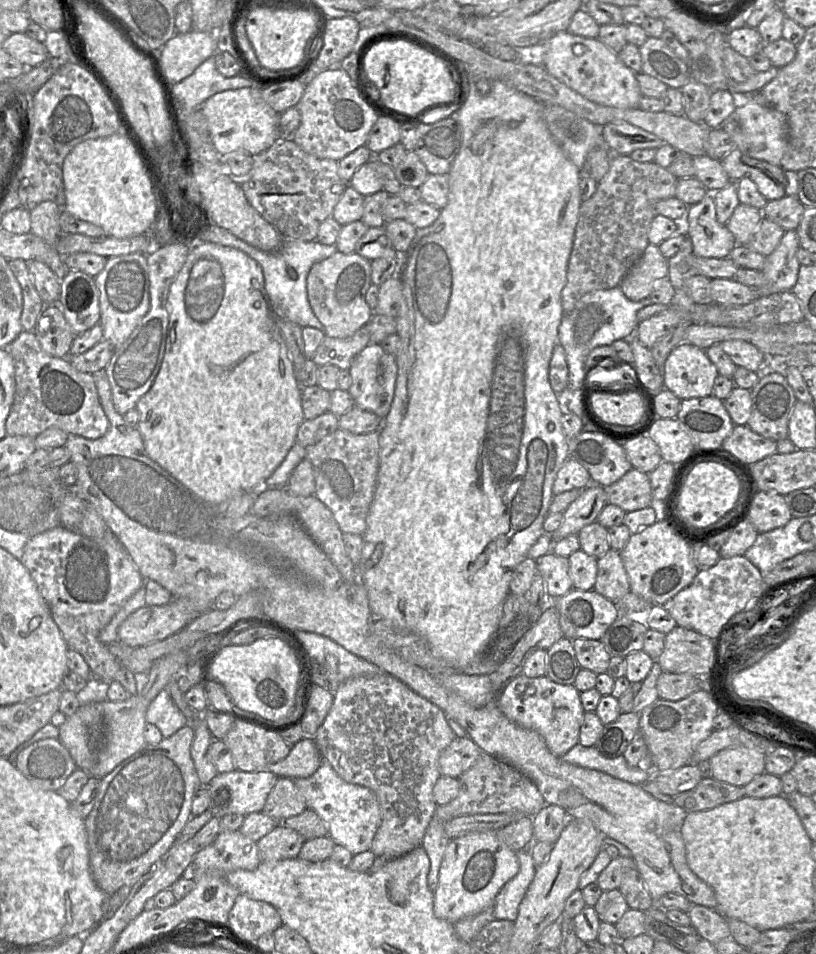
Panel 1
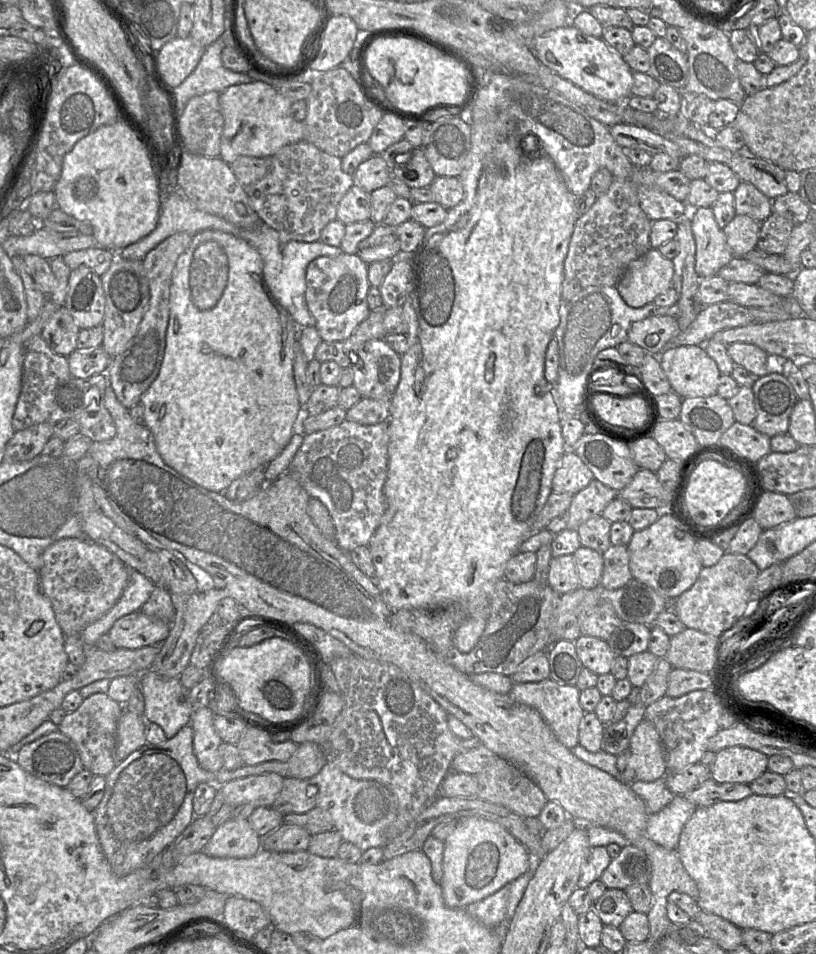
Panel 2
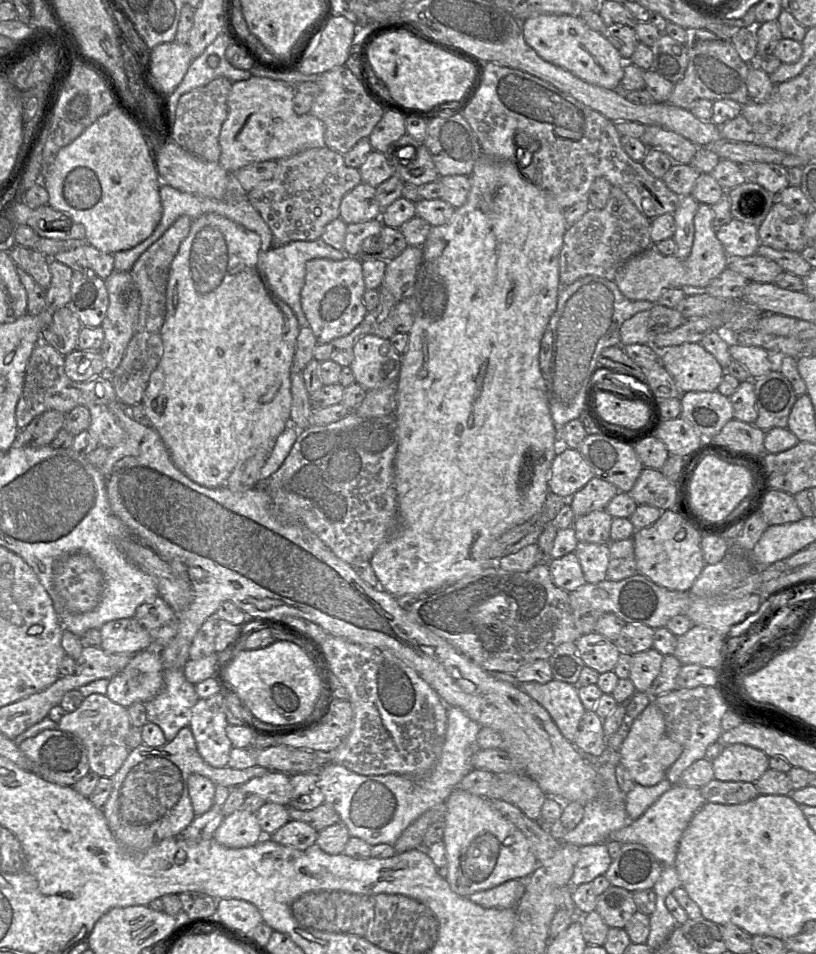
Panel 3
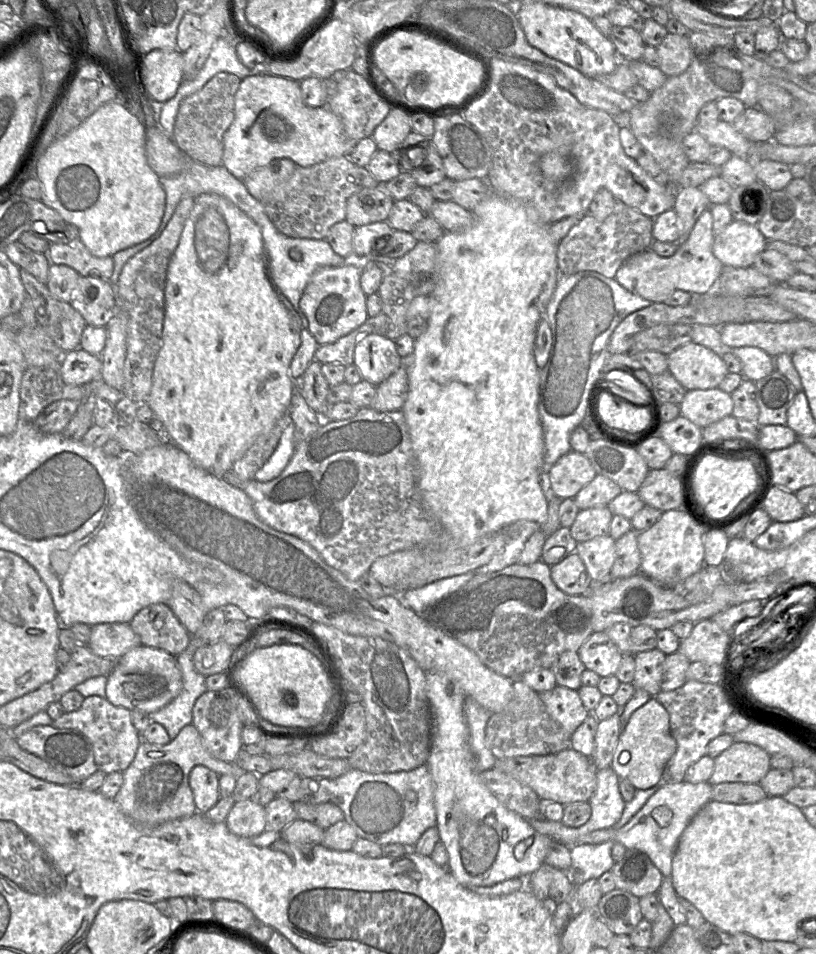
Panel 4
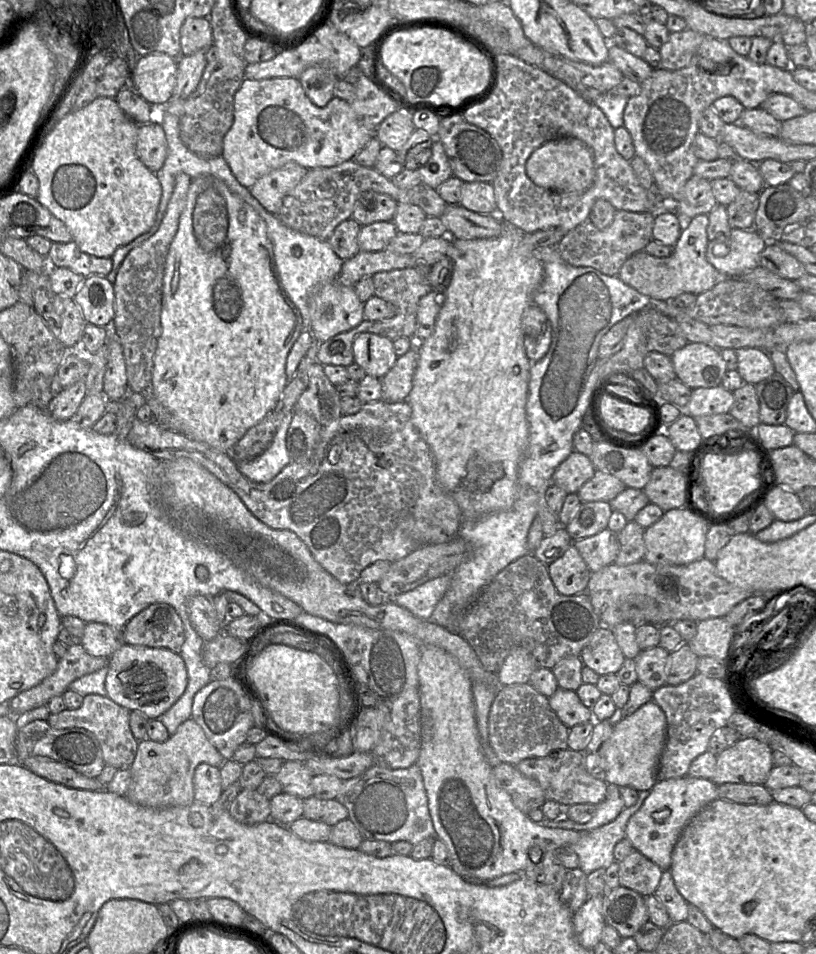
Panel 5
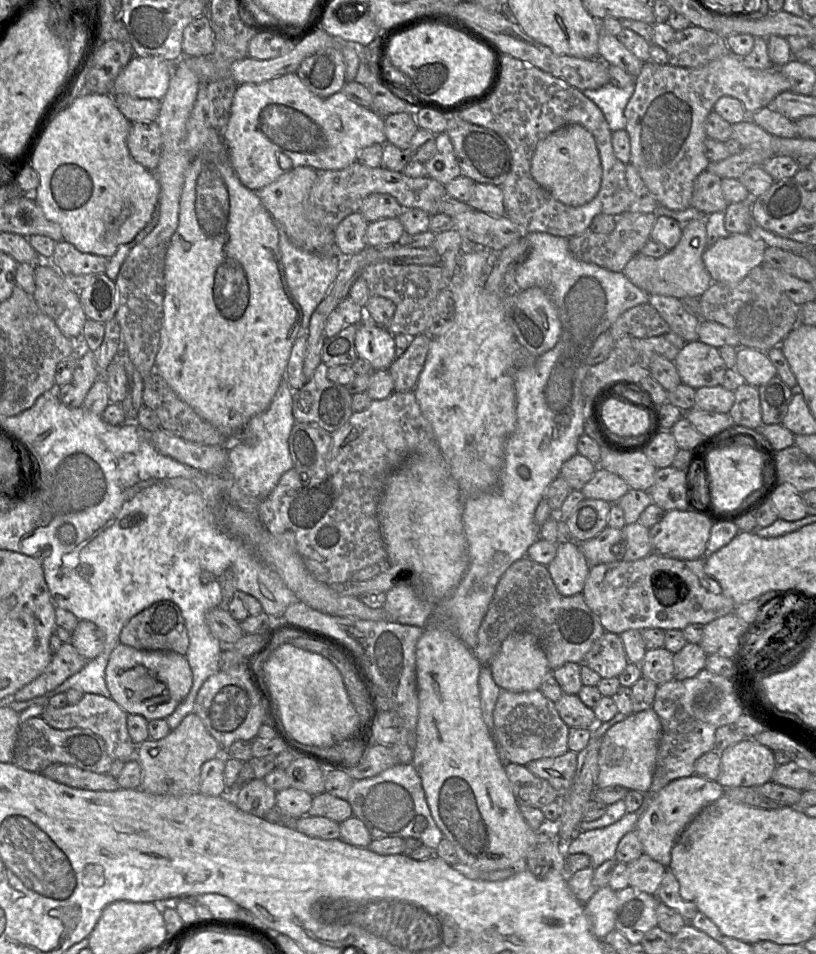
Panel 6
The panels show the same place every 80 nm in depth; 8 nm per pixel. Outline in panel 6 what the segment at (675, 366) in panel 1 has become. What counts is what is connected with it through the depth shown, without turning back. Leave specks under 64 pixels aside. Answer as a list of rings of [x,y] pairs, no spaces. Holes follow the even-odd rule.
[[[700,340],[686,342],[674,363],[681,382],[694,389],[722,385],[727,369],[719,350]]]

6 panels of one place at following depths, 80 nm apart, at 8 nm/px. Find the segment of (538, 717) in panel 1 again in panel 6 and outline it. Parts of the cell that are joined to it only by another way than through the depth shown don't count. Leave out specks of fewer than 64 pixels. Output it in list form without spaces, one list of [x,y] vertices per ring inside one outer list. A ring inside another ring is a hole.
[[[563,693],[554,706],[569,728],[593,729],[597,724],[594,711],[584,705],[577,695]]]

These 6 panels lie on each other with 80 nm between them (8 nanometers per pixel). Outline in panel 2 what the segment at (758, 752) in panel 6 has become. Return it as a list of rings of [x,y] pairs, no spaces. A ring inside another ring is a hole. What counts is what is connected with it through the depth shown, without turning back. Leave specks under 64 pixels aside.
[[[731,746],[716,753],[711,768],[712,779],[718,782],[750,784],[766,770],[768,757],[745,746]]]

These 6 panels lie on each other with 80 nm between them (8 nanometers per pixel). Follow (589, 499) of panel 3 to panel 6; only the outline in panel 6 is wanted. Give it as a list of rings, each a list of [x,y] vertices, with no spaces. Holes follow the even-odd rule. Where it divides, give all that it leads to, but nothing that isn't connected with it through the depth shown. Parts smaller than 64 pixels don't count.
[[[597,467],[593,477],[581,489],[586,499],[601,499],[616,503],[629,490],[629,485],[618,475]]]

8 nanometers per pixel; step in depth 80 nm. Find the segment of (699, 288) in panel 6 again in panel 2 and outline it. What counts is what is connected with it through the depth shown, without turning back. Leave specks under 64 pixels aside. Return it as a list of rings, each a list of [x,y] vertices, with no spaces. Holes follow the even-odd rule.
[[[712,207],[690,209],[689,215],[696,244],[695,271],[700,279],[715,276],[734,257],[726,236],[717,225]],[[651,248],[628,266],[616,288],[628,306],[640,308],[672,287],[673,274],[672,260]]]

